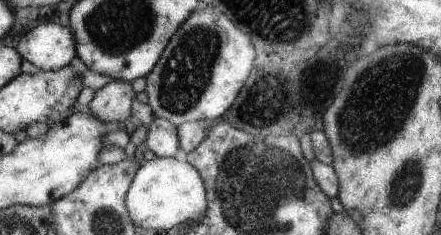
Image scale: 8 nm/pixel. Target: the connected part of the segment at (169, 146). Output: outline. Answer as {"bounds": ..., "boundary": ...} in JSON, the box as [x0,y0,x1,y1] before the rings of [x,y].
{"bounds":[146,118,178,157],"boundary":[[[153,118],[146,126],[146,145],[157,157],[173,156],[178,148],[176,127],[163,118]]]}

